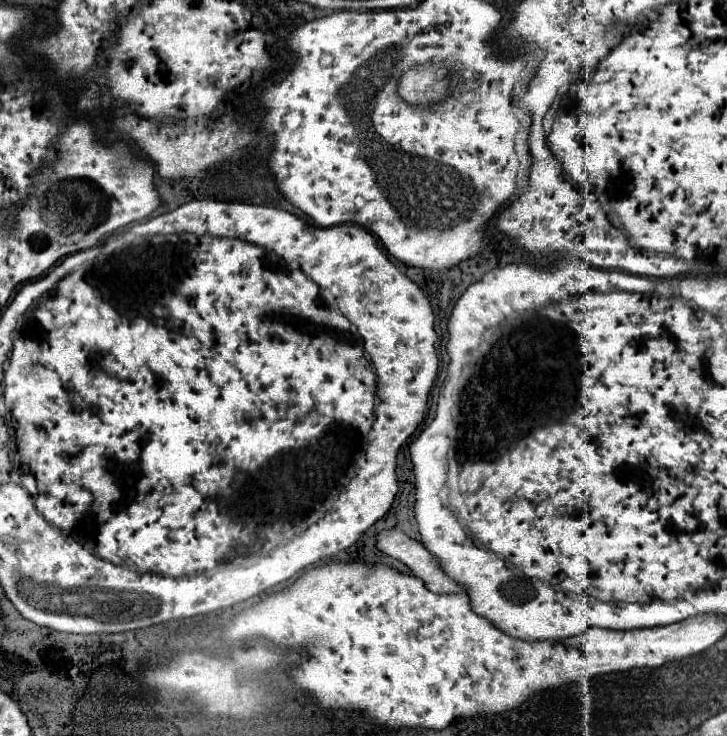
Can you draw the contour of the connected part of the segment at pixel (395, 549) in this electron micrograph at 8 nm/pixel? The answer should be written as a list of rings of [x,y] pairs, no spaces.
[[[385,530],[377,536],[377,548],[381,552],[401,560],[411,572],[425,582],[425,586],[435,594],[453,594],[453,592],[467,592],[455,580],[441,570],[439,560],[425,550],[425,546],[417,540],[411,540],[407,534],[399,530]]]

